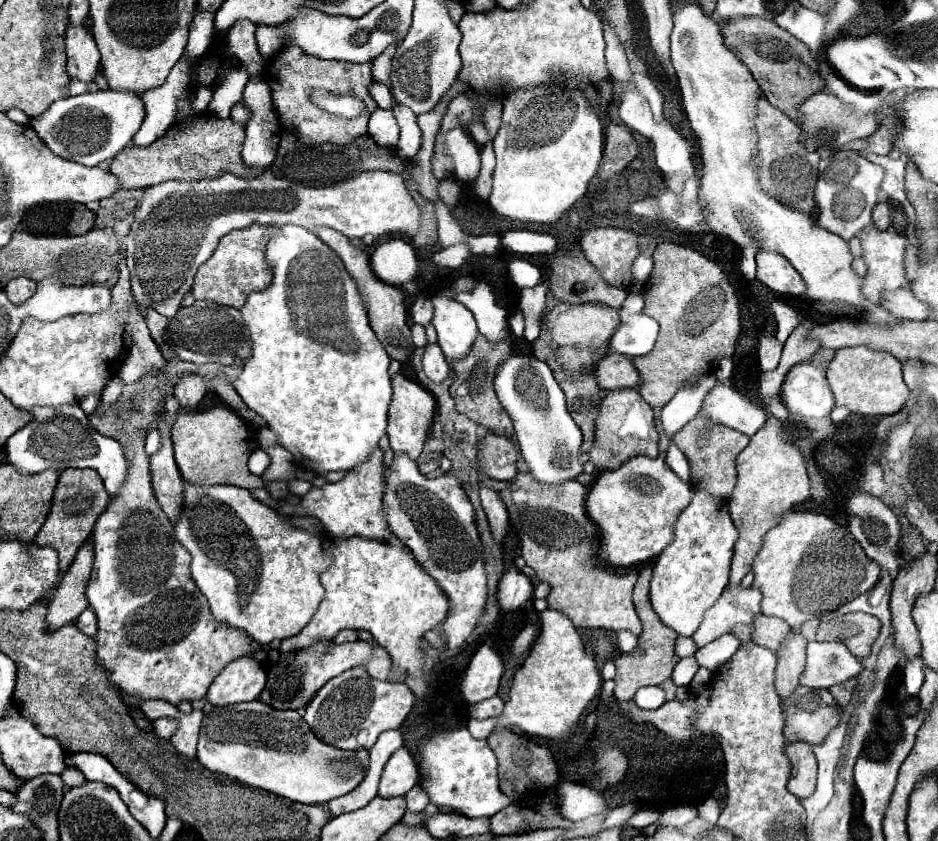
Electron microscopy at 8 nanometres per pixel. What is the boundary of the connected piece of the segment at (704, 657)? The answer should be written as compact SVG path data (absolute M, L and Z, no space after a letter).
M727 634L727 636L717 638L715 642L699 648L695 658L699 660L699 666L705 666L705 668L709 668L713 672L721 664L725 664L735 654L735 650L739 646L741 646L741 640L737 636L733 636L733 634Z

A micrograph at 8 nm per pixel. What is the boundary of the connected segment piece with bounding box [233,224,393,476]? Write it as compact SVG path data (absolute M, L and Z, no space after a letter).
M289 224L275 228L273 236L269 238L267 262L273 268L273 280L265 290L249 294L241 308L243 322L251 334L251 358L233 386L245 404L267 420L269 428L275 430L281 444L293 454L299 466L325 476L333 470L347 472L349 468L363 464L385 434L387 410L393 394L389 374L391 358L371 330L367 304L359 294L355 278L351 278L347 270L345 278L341 278L341 284L345 284L345 324L349 324L349 332L353 332L357 348L349 348L349 352L337 352L337 348L329 348L329 344L341 336L341 328L337 328L333 320L329 320L327 330L309 330L309 336L301 336L301 332L293 328L293 308L289 308L289 272L305 272L305 260L297 260L297 256L303 256L303 232L305 228Z

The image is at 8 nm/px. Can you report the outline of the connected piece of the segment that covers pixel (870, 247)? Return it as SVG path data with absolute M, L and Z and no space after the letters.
M869 226L859 238L861 238L861 244L863 244L863 258L869 266L869 274L865 276L865 282L863 282L863 294L871 302L881 302L881 292L883 290L911 288L911 280L907 278L907 272L905 272L907 238L901 232L897 232L895 228L879 230L875 226Z

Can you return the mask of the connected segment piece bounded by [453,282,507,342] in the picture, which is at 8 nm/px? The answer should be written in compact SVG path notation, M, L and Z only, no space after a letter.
M475 282L473 292L463 292L459 288L453 288L453 292L457 300L475 314L479 332L491 342L501 342L507 326L507 310L497 306L491 288L485 282Z

